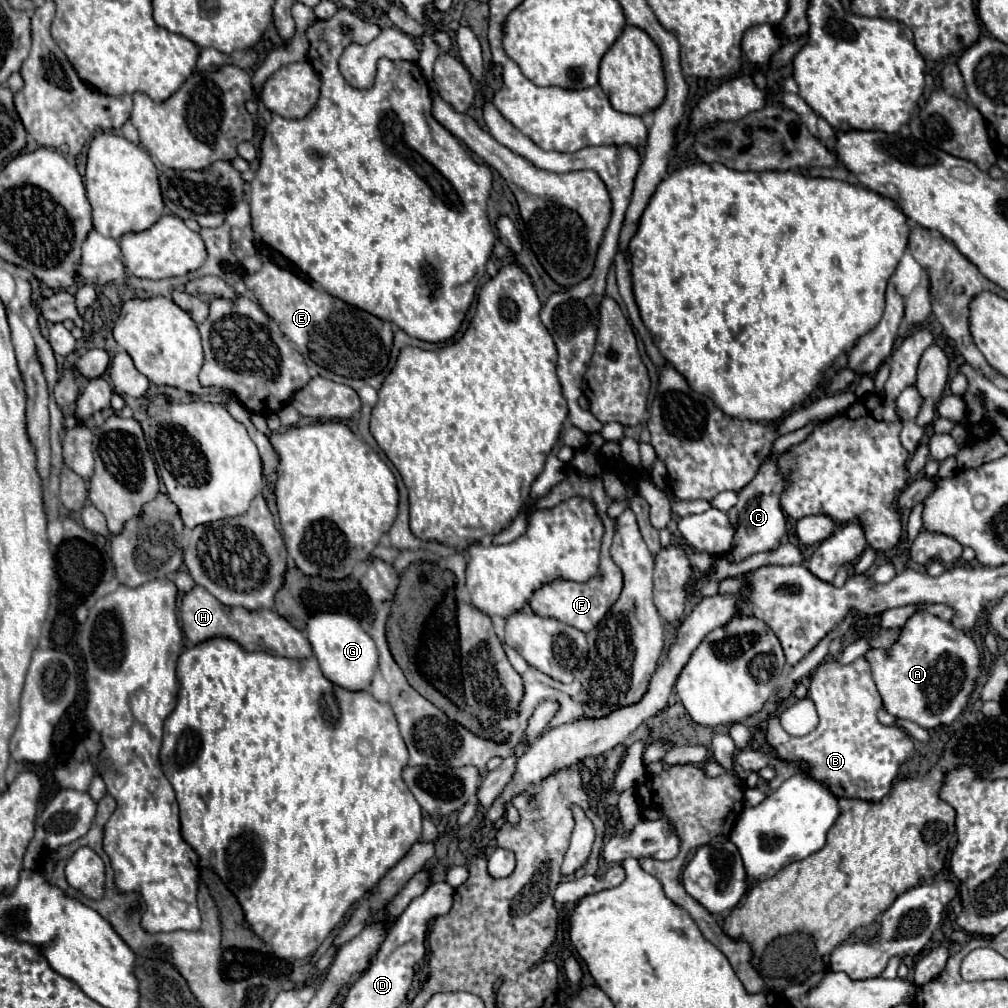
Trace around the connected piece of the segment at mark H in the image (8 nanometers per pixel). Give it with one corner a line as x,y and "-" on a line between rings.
194,586
184,598
180,606
182,628
190,644
200,644
210,638
230,638
240,644
246,652
270,652
292,660
304,660
312,656
312,648
308,638
296,630
288,620
278,616
272,610
248,612
246,608
230,608
218,602
206,588

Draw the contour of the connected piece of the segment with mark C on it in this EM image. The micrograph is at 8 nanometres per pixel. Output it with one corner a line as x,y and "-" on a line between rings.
764,462
758,470
756,478
738,492
738,504
728,510
730,524
734,528
734,540
730,552
724,556
730,562
742,562
752,554
758,552
770,552
786,530
786,518
780,508
780,492
786,488
784,478
776,470
776,462

